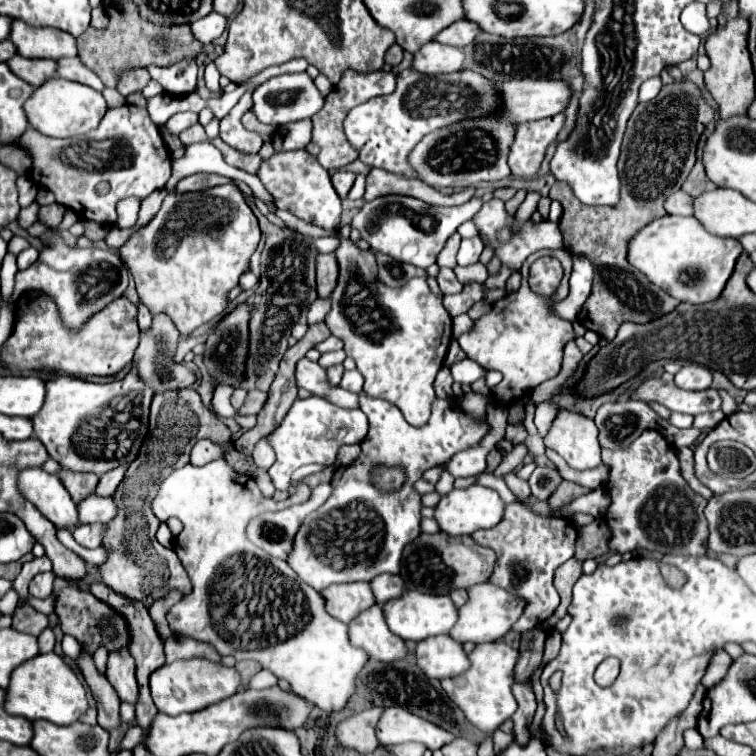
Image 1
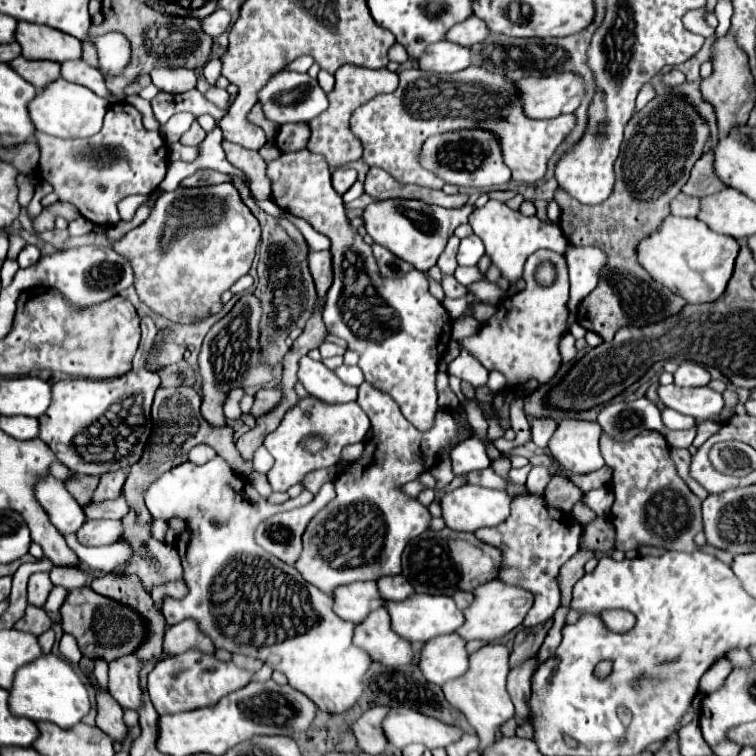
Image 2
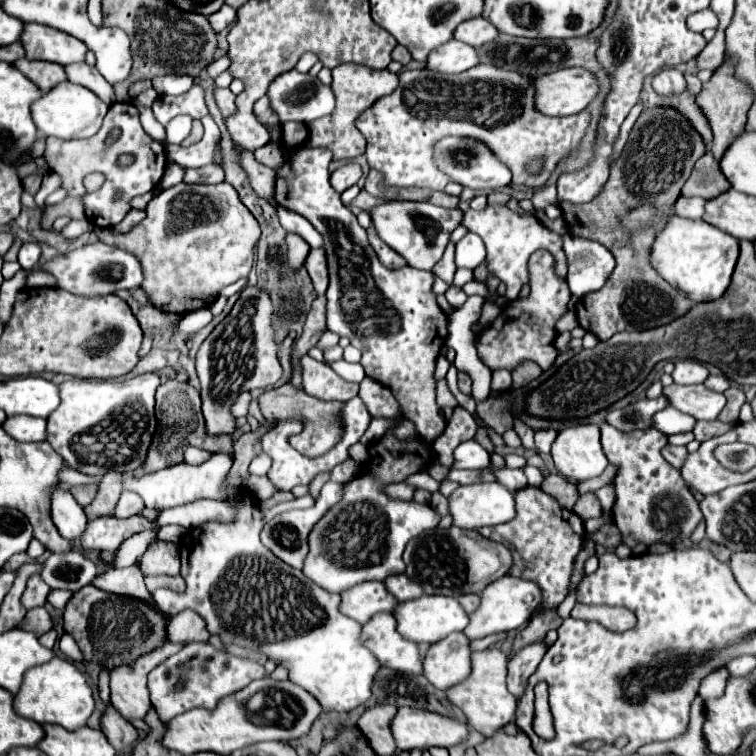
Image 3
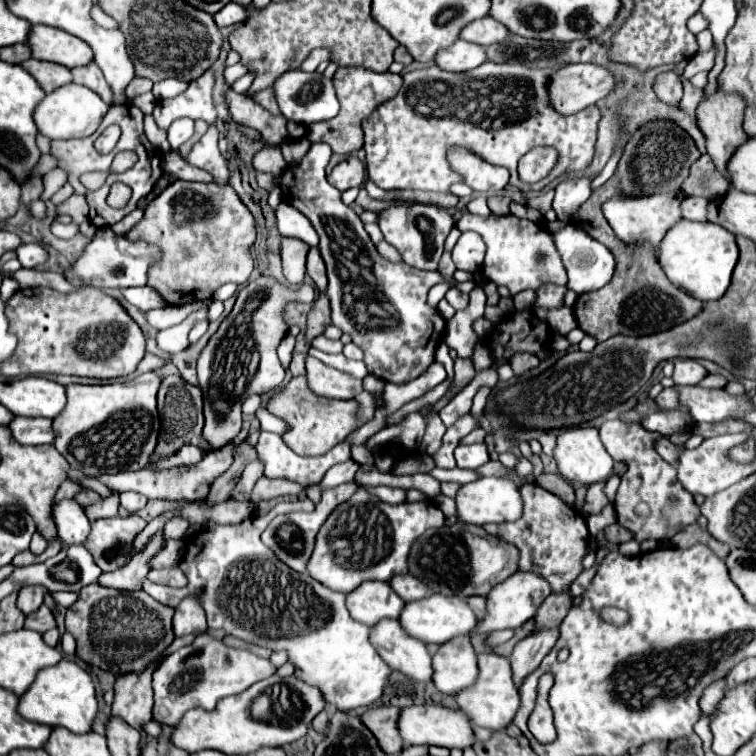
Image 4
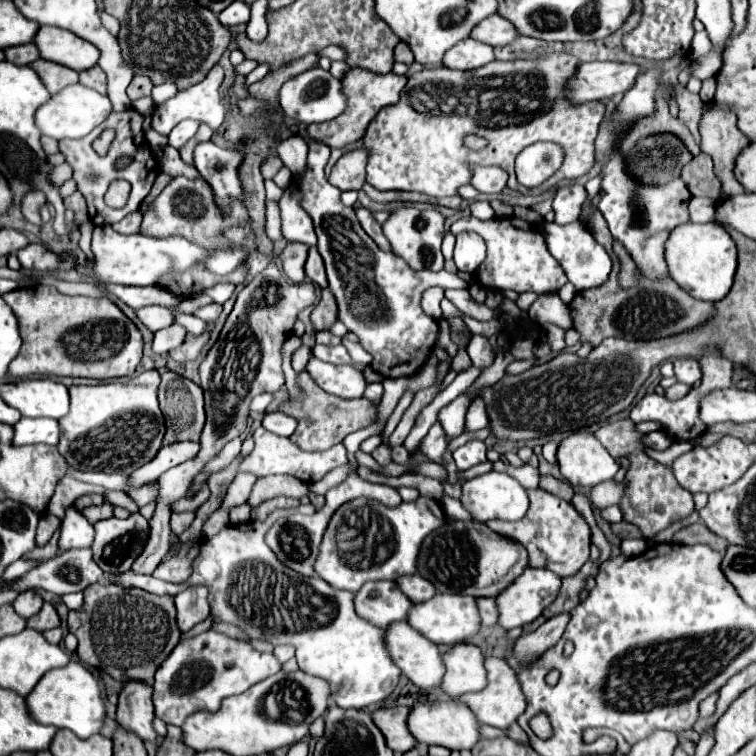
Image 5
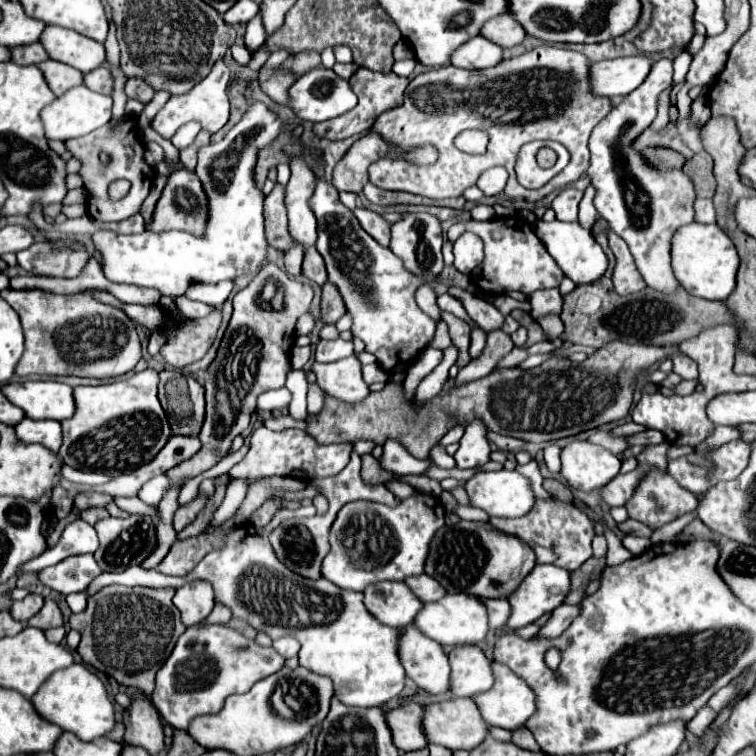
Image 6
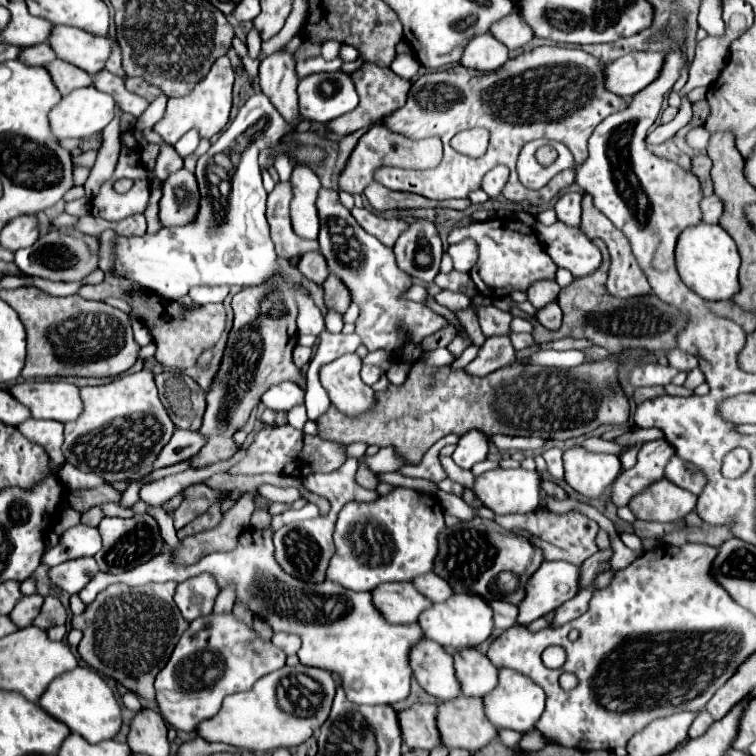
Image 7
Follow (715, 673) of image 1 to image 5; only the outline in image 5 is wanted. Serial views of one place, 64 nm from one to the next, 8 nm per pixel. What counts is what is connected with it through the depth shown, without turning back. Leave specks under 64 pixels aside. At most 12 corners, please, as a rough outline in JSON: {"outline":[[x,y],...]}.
{"outline":[[718,692],[700,702],[700,718],[712,716]]}

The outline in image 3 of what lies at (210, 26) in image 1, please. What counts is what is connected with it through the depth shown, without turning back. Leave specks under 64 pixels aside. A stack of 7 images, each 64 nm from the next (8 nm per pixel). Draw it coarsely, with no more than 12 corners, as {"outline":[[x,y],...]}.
{"outline":[[222,6],[208,16],[216,34],[236,20],[236,10]]}

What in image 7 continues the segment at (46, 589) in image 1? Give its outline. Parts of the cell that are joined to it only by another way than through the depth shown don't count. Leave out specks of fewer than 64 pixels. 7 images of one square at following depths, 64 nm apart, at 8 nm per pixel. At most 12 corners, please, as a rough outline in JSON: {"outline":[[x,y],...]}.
{"outline":[[38,594],[20,598],[10,612],[18,628],[30,626],[44,598]]}

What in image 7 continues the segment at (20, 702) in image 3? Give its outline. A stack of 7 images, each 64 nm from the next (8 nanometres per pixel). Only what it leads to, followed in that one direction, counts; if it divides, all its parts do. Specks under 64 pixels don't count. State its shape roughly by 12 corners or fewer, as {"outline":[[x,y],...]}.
{"outline":[[92,668],[54,678],[38,706],[90,744],[122,726]]}

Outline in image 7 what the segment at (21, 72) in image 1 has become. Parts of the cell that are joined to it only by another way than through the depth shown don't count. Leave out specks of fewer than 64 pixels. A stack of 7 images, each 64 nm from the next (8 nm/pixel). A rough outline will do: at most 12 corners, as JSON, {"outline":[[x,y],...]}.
{"outline":[[68,62],[44,66],[62,96],[90,86],[92,76]]}

